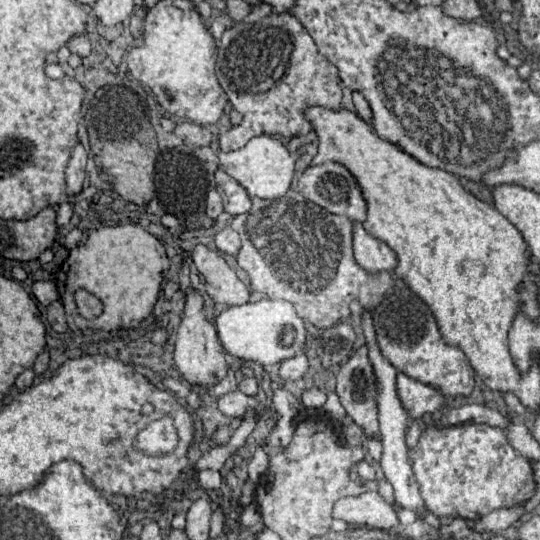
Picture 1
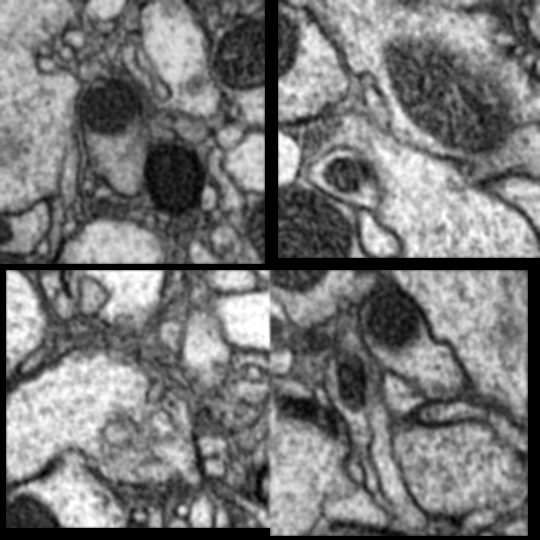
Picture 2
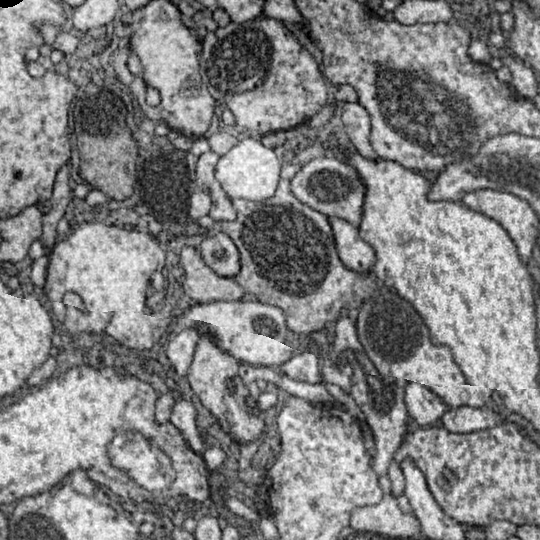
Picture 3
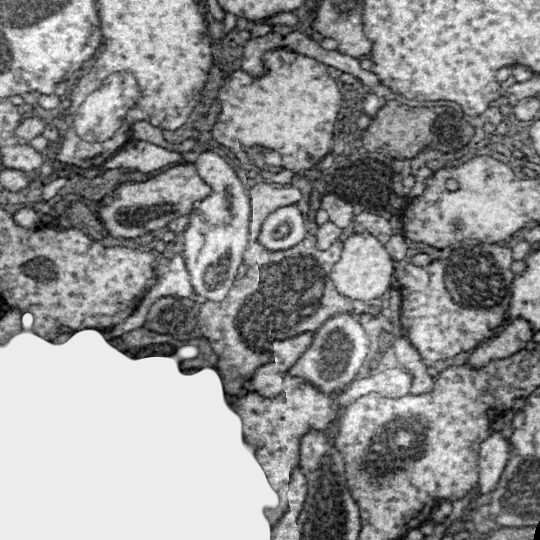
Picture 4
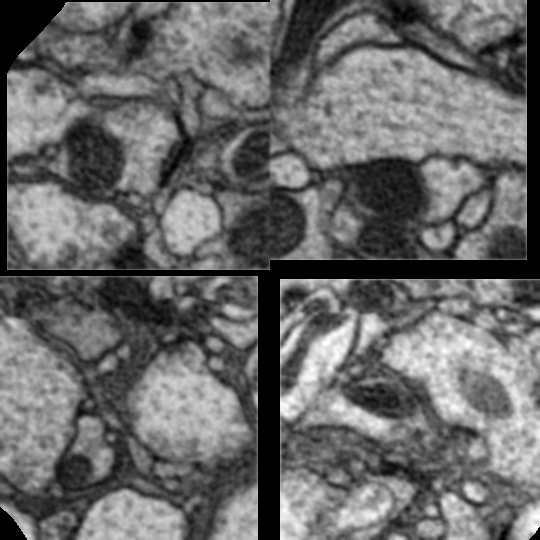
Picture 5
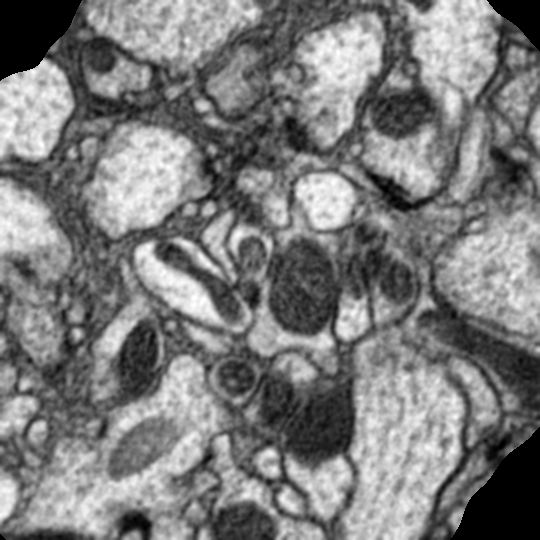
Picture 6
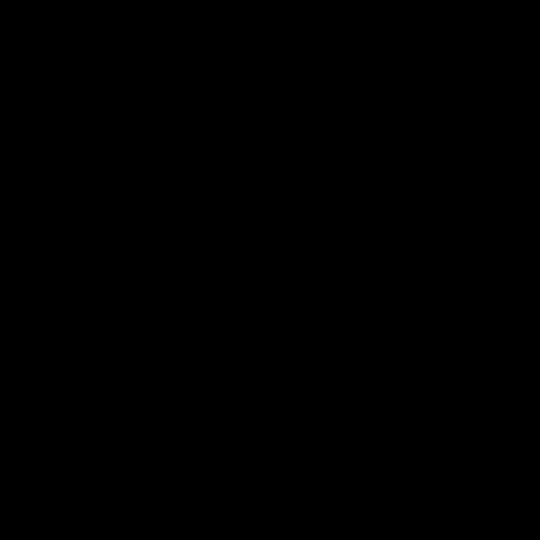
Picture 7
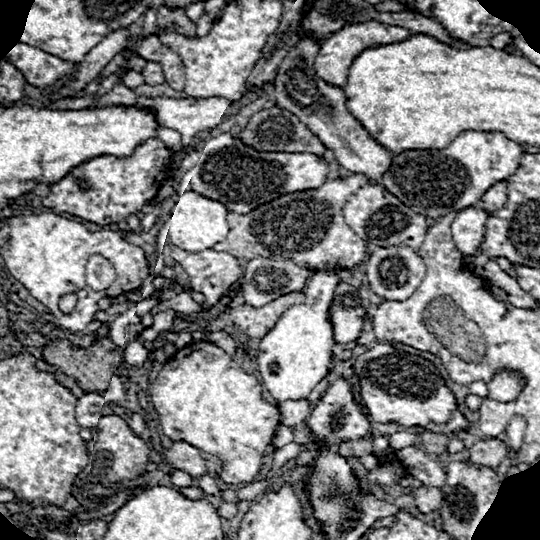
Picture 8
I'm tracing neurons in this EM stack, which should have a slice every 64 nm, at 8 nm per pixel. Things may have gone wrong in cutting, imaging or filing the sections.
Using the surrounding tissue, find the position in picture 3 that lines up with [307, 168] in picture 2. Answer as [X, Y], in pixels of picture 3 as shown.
[285, 179]

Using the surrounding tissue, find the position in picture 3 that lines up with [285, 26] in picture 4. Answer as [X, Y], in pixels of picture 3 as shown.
[23, 292]

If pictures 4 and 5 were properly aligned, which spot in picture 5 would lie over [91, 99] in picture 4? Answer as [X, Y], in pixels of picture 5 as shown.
[364, 524]

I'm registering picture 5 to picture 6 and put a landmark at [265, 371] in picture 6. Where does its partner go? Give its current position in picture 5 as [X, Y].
[348, 253]

